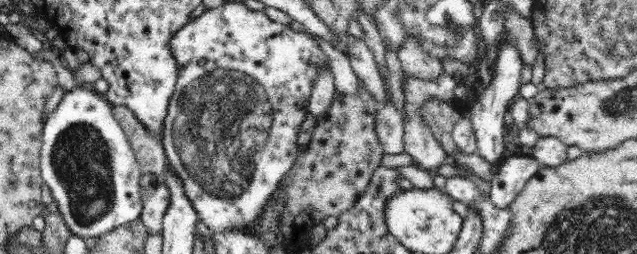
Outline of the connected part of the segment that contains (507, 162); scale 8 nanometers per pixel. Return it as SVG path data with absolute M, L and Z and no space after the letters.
M529 152L503 159L494 168L491 180L490 198L495 207L508 210L508 204L515 200L540 168L540 163Z

